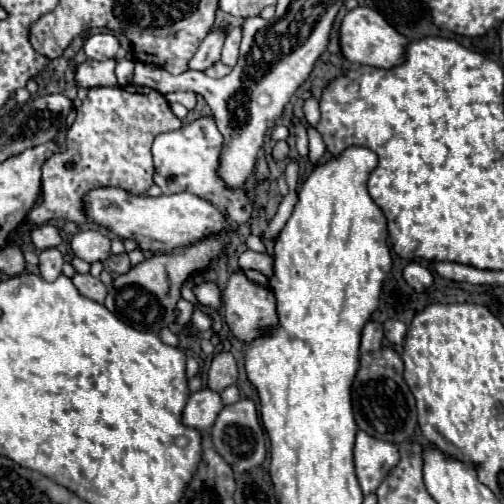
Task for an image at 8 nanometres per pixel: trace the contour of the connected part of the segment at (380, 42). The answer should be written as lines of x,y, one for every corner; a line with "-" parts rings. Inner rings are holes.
354,8
346,12
342,24
340,24
340,50
342,56
350,62
374,66
374,68
394,68
402,64
404,58
404,46
406,38
398,34
376,10
372,8

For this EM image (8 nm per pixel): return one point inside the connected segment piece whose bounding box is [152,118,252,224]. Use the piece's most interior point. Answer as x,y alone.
185,160

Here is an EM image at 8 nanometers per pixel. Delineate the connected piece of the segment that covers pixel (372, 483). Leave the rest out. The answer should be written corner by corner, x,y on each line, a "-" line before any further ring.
362,430
356,434
354,466
356,466
356,476
364,496
376,492
376,488
390,472
390,468
398,464
398,458
400,456
394,444
378,442
376,438
370,438

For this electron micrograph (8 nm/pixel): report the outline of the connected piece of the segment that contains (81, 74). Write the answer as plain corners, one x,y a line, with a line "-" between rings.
86,60
76,68
74,80
78,88
94,88
94,86
116,86
116,74
114,74
116,60

